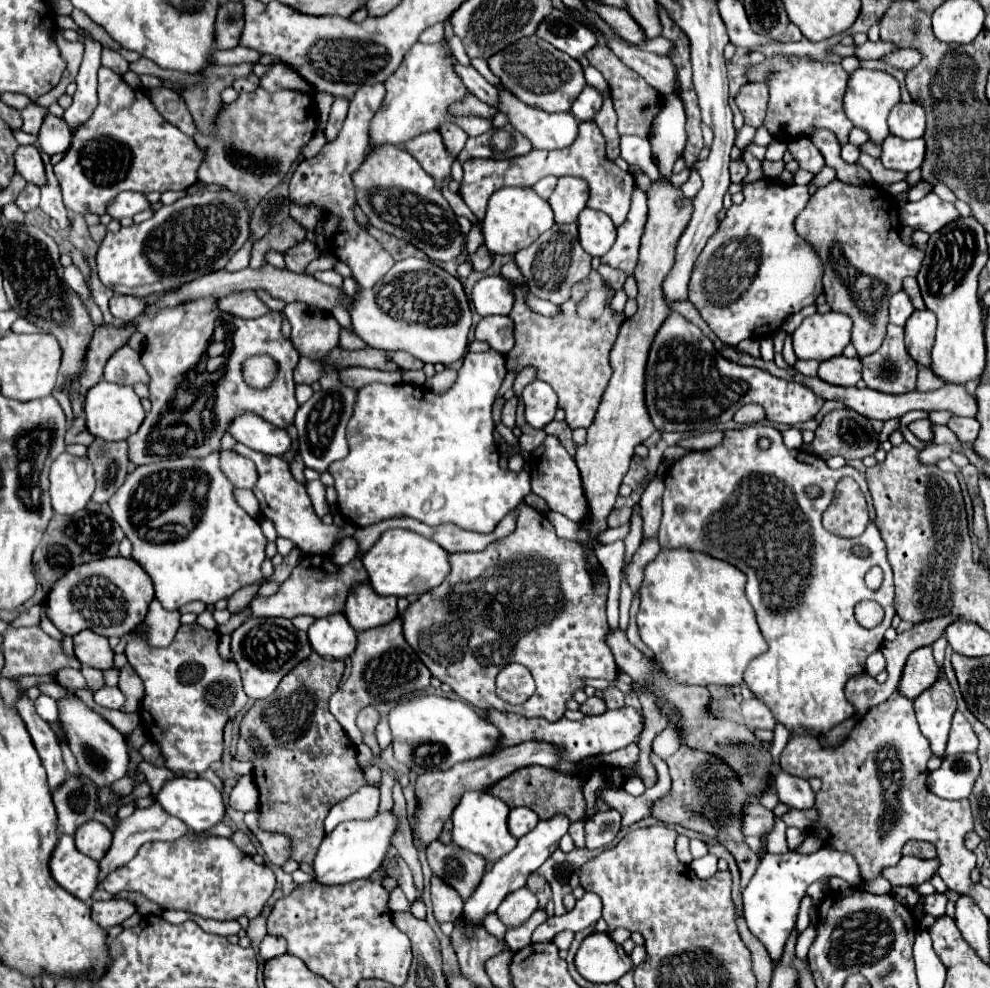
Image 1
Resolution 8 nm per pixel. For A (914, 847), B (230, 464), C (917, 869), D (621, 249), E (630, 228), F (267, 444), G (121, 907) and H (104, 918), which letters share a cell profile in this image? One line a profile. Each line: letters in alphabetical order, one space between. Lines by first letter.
A
B
C
D E
F
G H

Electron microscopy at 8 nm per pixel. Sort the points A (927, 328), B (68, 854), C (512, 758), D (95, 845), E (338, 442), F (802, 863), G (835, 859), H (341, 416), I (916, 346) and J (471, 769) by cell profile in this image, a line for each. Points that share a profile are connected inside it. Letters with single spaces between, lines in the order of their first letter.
A I
B
C J
D
E H
F G

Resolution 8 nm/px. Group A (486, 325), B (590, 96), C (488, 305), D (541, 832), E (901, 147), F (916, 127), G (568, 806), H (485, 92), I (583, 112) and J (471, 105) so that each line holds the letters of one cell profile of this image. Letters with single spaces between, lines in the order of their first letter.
A
B I
C
D
E
F
G
H
J

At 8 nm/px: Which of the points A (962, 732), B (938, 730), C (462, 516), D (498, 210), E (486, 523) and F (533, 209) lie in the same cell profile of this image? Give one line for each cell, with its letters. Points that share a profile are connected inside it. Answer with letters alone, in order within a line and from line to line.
A
B
C E
D F

